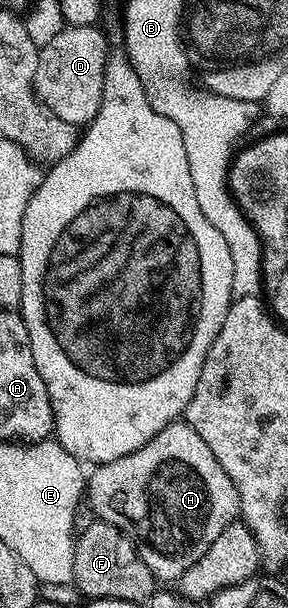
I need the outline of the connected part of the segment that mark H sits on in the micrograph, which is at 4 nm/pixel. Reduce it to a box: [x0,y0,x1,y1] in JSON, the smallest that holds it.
[85,420,239,584]

